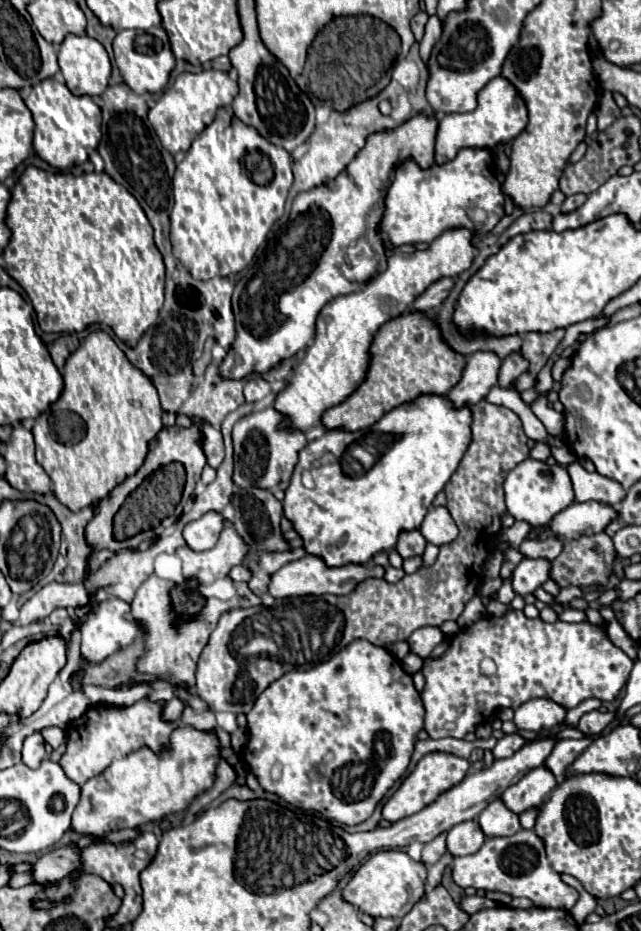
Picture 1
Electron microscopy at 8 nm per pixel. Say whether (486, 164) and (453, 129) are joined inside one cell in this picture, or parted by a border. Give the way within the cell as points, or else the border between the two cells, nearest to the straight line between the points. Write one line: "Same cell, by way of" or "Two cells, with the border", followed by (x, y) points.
Two cells, with the border (435, 162), (437, 164), (444, 164), (451, 161), (456, 156), (456, 153), (464, 147), (485, 147), (493, 150)

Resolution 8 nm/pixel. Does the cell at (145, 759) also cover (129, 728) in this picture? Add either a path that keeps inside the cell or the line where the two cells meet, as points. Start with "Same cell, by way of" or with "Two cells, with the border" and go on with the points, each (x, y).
Two cells, with the border (81, 786), (88, 779), (100, 775), (114, 759), (122, 758), (142, 747), (149, 747), (157, 754), (165, 751), (169, 747), (170, 735), (180, 725)

